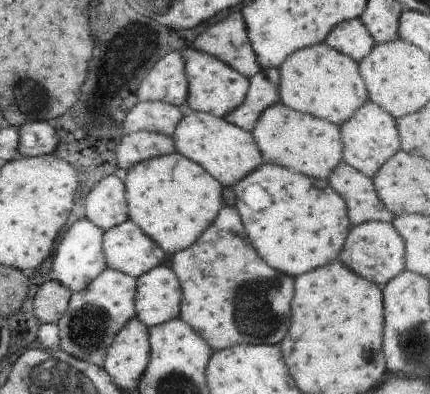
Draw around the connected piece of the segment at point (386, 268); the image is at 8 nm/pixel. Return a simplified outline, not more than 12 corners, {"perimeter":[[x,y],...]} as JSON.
{"perimeter":[[392,223],[351,225],[340,260],[381,290],[405,269]]}

